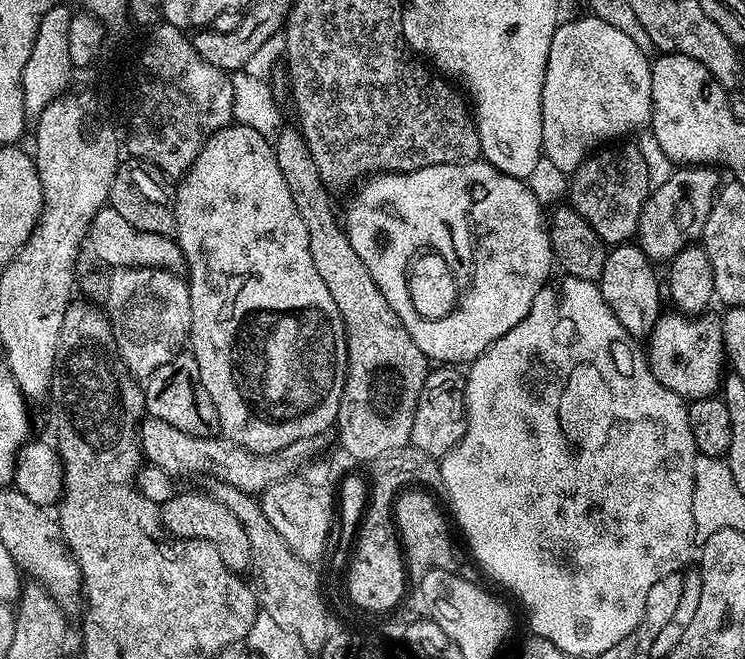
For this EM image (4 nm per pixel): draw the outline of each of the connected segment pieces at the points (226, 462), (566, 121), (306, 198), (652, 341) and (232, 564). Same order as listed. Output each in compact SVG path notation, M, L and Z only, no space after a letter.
M149 417L138 430L138 443L143 457L154 466L170 473L174 478L180 476L210 476L212 480L234 486L244 493L258 496L274 482L282 481L303 467L307 467L326 446L325 435L300 438L282 450L271 455L256 456L237 443L223 436L198 438L177 430L168 422Z
M585 14L581 20L566 20L557 27L554 38L550 42L550 58L546 62L546 74L542 86L542 146L544 147L542 156L543 159L554 162L554 166L558 166L558 170L562 170L565 174L571 174L575 172L581 162L588 159L601 146L607 145L609 142L619 141L616 140L619 136L624 136L627 132L634 131L635 128L638 128L637 130L643 129L651 121L652 66L650 56L638 50L633 39L629 35L622 34L622 31L618 30L616 26L612 26L610 23L602 21L591 14Z
M295 127L286 128L274 140L278 170L282 170L282 178L286 178L286 186L290 186L294 206L306 226L306 234L310 238L310 258L314 258L314 270L318 270L322 282L326 282L326 290L330 290L334 306L338 306L338 314L344 323L348 366L344 374L344 389L334 432L340 435L341 446L354 459L371 462L400 448L409 447L414 426L414 410L418 406L420 391L430 371L430 361L422 354L422 350L418 350L418 346L414 346L414 338L406 334L406 326L402 326L398 314L390 310L390 302L386 302L382 290L378 290L378 282L370 278L366 262L362 262L362 258L358 258L358 253L354 251L354 246L350 246L350 238L345 234L337 213L336 216L332 213L332 206L328 202L329 189L318 174L318 166L306 146L304 137Z
M665 311L646 340L648 365L654 378L658 378L658 382L662 382L666 390L678 394L685 402L717 395L722 388L726 357L721 317L712 315Z
M180 490L162 504L162 509L169 537L179 538L181 541L202 539L212 544L218 550L229 572L244 574L248 563L253 563L250 538L246 538L246 530L242 530L242 522L238 522L238 518L230 514L228 507L215 500L211 494L204 493L203 496L200 492Z

